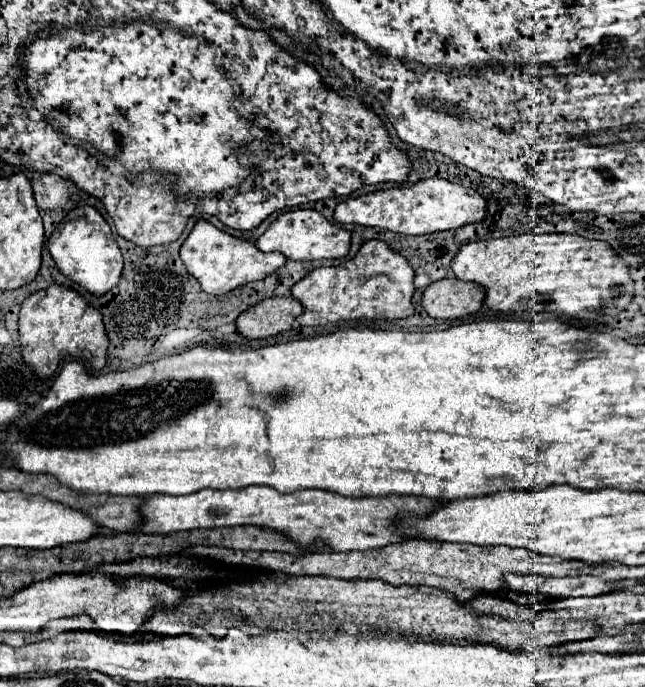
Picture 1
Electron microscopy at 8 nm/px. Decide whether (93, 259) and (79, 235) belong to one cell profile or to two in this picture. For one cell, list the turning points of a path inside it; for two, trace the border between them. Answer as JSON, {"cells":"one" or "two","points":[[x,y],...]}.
{"cells":"one","points":[[80,247]]}

